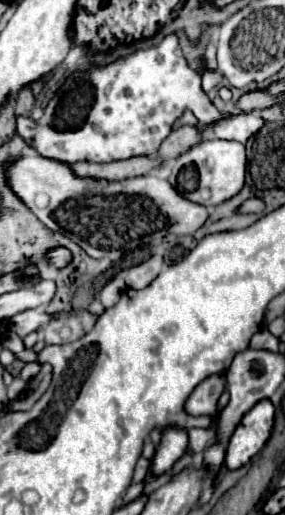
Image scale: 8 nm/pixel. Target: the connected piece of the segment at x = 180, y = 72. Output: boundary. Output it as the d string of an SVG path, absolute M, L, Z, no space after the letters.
M170 33L158 45L138 49L108 65L72 73L60 91L46 103L38 121L24 115L16 116L16 133L42 157L60 163L110 163L156 153L158 145L172 131L174 121L182 117L186 109L190 109L198 121L210 125L216 137L240 143L246 143L266 123L258 113L234 113L234 117L226 117L226 111L220 113L202 91L200 75L178 55L178 35Z

